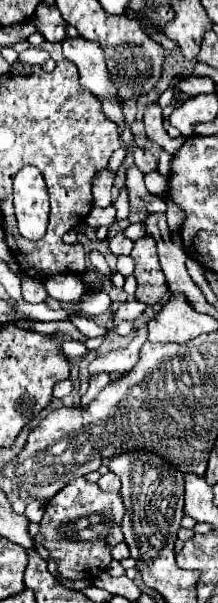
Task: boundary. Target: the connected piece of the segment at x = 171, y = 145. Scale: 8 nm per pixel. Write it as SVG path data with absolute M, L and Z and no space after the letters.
M147 103L145 105L145 115L143 115L143 123L145 123L145 131L147 131L147 137L151 141L155 141L157 145L165 147L171 155L177 151L177 147L181 147L181 139L171 139L167 135L167 131L163 129L163 117L161 117L161 107L159 103Z

